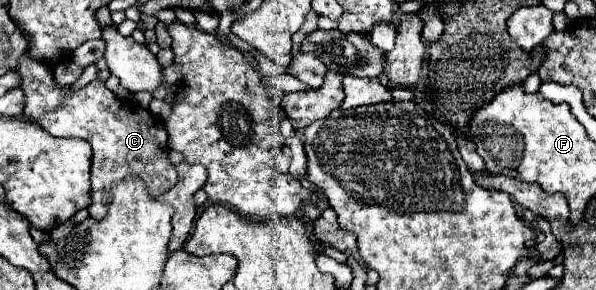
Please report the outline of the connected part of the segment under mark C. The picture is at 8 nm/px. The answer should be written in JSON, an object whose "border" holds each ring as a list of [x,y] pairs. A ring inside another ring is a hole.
{"border":[[[28,54],[22,58],[16,70],[22,76],[22,90],[26,94],[24,114],[40,124],[46,132],[66,138],[82,138],[92,146],[92,204],[88,212],[92,218],[102,218],[106,214],[108,190],[114,180],[126,178],[130,174],[142,174],[146,178],[150,194],[158,196],[176,182],[176,170],[168,160],[168,134],[158,116],[138,104],[128,104],[112,94],[102,80],[92,80],[90,84],[74,90],[72,86],[60,86],[46,64],[32,60]]]}

